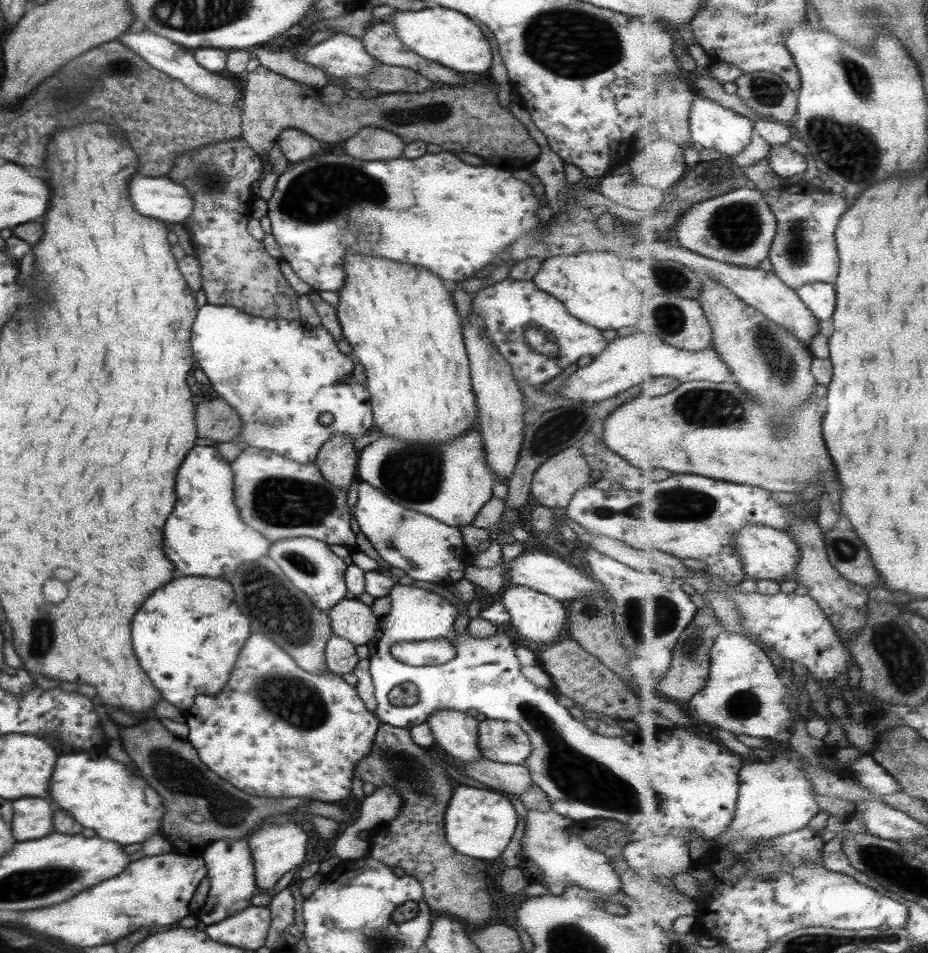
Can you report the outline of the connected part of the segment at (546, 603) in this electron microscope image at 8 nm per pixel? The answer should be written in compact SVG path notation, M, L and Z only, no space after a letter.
M505 586L501 594L500 603L509 615L509 624L519 634L531 640L531 644L544 645L553 643L567 632L564 630L565 607L563 602L559 602L549 595L541 594L536 590L522 586Z

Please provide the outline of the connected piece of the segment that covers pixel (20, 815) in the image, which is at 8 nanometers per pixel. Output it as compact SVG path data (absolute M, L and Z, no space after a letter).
M19 798L13 802L13 838L19 842L43 838L53 830L53 804L41 798Z

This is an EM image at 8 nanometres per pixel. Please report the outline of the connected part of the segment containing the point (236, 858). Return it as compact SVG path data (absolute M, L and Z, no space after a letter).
M246 834L246 836L244 836L244 838L240 838L239 840L234 840L233 842L229 842L228 840L219 840L219 841L213 841L211 844L209 844L209 846L207 846L207 848L205 848L205 850L202 852L202 859L204 860L204 864L207 867L206 870L206 877L208 878L209 881L209 892L207 894L207 898L205 898L205 902L204 904L200 907L200 909L197 911L197 914L195 915L195 918L197 920L197 922L201 922L201 924L204 924L206 927L213 925L217 922L221 922L221 920L227 918L227 917L231 917L237 913L239 913L239 911L244 910L245 908L250 906L250 900L251 897L256 893L256 882L254 879L254 866L253 866L253 861L250 855L250 850L249 847L247 846L247 841L246 838L248 837L248 834Z

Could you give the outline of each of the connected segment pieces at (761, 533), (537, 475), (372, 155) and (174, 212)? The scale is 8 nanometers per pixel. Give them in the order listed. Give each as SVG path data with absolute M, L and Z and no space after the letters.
M746 524L745 528L736 534L733 548L744 562L747 577L755 580L775 580L780 583L783 576L795 573L797 565L800 564L797 541L786 531L772 526Z
M565 448L534 470L530 494L544 507L566 507L573 493L589 483L589 470L579 448Z
M368 126L349 137L344 148L347 155L359 160L393 160L401 158L403 141L392 132Z
M133 176L129 198L135 204L135 212L163 220L168 225L183 223L193 209L188 190L167 178Z

